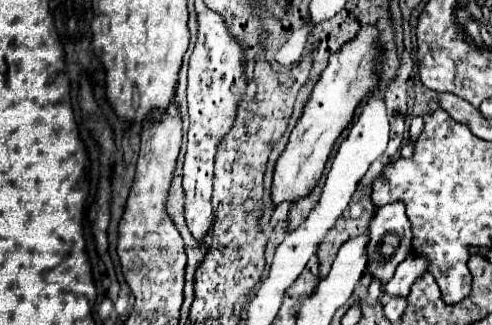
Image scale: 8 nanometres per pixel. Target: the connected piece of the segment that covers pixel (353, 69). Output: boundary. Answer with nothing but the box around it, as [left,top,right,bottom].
[272,26,378,206]

